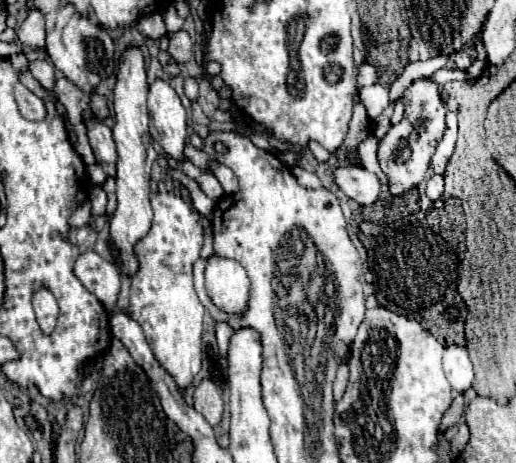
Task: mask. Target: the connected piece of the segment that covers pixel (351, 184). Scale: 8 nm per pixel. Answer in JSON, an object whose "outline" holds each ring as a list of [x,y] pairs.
{"outline":[[[344,165],[333,171],[334,181],[340,187],[340,191],[354,199],[360,205],[372,205],[378,199],[380,193],[380,181],[374,173],[368,173],[366,169],[358,165]]]}

